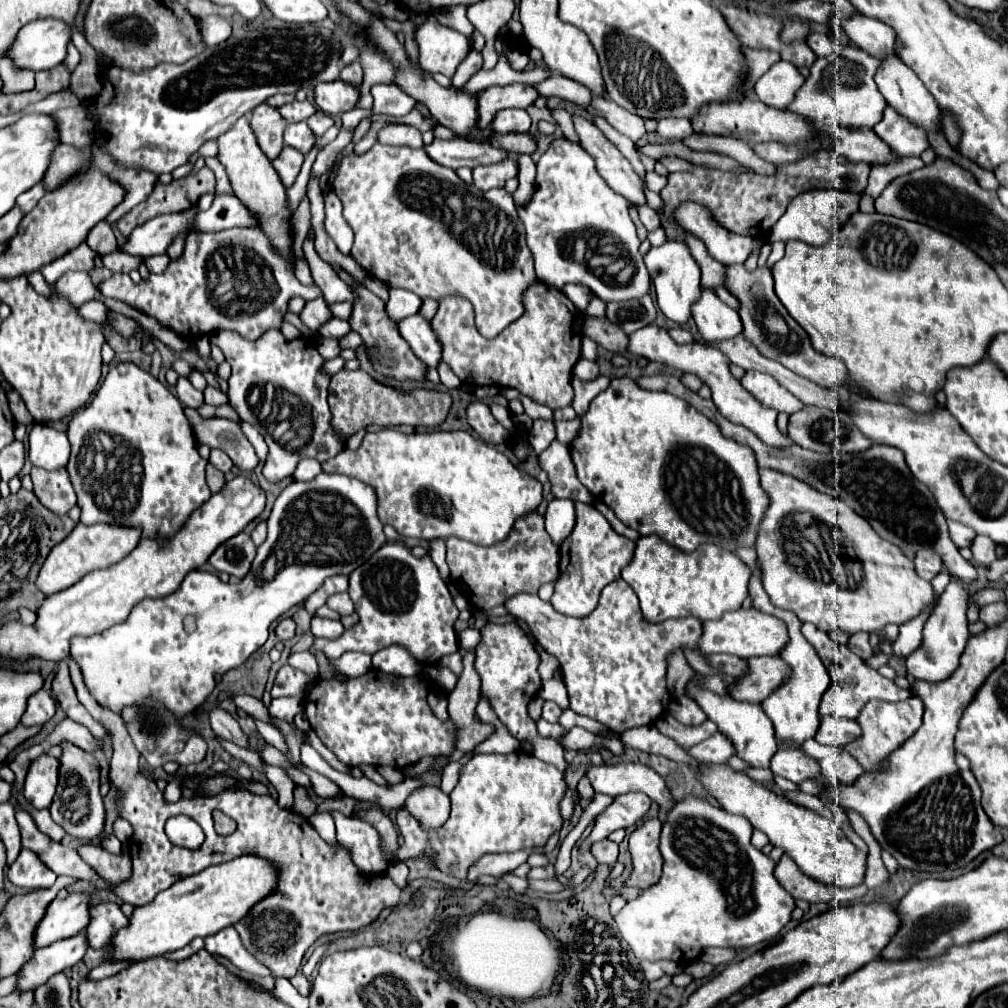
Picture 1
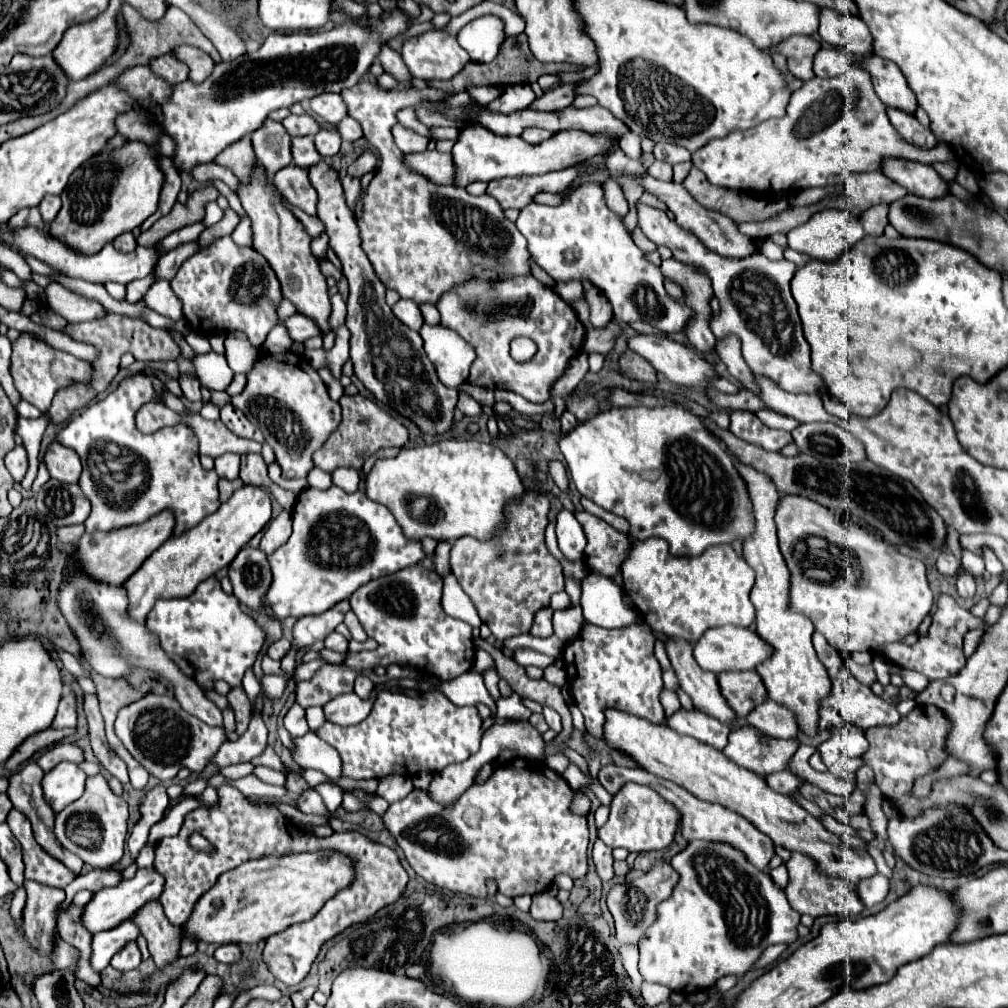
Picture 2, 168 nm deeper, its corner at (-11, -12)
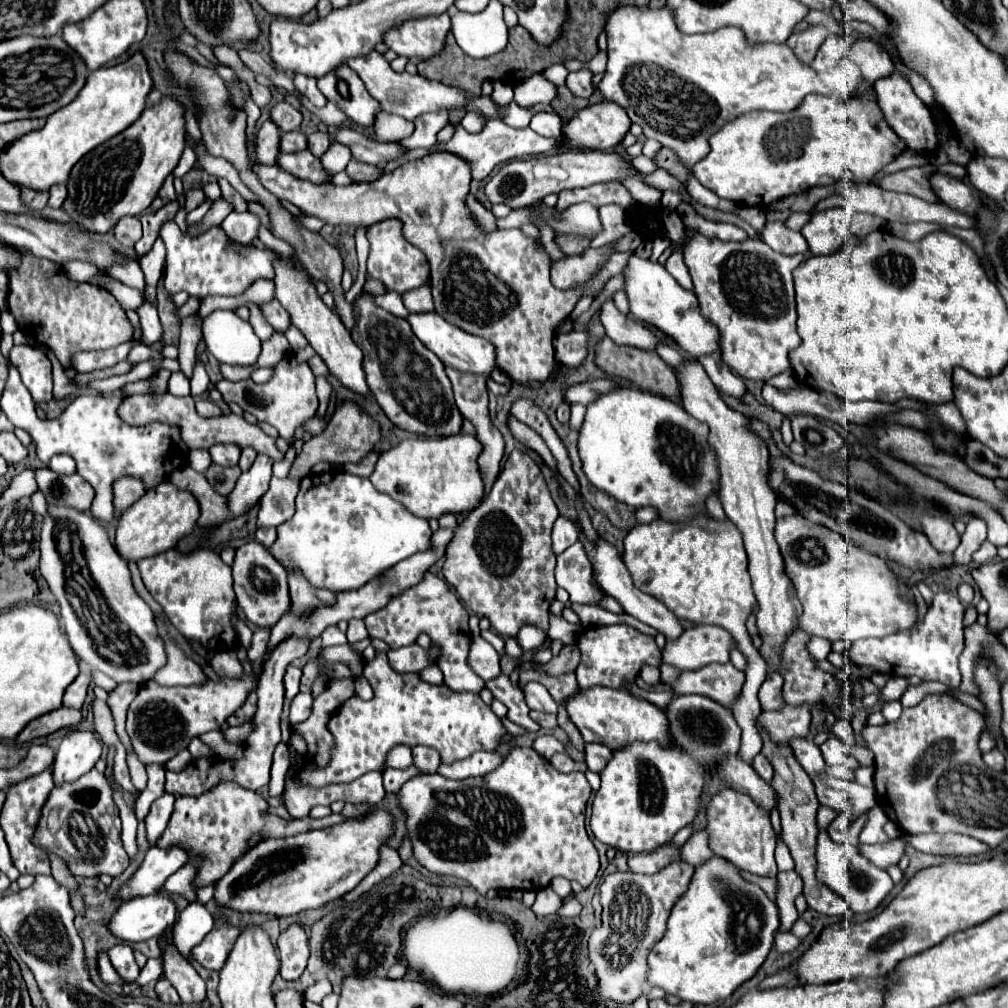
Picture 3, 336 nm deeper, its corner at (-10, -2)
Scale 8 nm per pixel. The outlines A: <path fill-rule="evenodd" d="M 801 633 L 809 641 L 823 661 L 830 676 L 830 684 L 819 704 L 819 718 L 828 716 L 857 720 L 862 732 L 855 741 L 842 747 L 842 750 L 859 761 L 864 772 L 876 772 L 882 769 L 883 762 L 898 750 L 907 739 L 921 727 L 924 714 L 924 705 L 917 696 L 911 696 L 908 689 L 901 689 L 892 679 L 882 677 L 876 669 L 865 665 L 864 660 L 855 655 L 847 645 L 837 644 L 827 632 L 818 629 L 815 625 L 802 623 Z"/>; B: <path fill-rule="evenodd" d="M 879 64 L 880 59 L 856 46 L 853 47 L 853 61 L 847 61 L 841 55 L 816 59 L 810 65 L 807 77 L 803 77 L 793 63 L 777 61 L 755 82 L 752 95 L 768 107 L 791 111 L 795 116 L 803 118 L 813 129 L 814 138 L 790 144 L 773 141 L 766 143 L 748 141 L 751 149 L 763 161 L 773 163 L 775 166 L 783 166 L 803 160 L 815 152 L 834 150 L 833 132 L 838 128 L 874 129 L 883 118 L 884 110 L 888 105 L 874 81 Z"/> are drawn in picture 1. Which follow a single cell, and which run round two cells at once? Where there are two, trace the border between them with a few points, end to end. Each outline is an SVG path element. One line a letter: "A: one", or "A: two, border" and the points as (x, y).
A: two, border (911, 696), (896, 702), (872, 699), (860, 710), (855, 717), (856, 719)
B: two, border (806, 77), (794, 93), (794, 97), (786, 105), (786, 109)

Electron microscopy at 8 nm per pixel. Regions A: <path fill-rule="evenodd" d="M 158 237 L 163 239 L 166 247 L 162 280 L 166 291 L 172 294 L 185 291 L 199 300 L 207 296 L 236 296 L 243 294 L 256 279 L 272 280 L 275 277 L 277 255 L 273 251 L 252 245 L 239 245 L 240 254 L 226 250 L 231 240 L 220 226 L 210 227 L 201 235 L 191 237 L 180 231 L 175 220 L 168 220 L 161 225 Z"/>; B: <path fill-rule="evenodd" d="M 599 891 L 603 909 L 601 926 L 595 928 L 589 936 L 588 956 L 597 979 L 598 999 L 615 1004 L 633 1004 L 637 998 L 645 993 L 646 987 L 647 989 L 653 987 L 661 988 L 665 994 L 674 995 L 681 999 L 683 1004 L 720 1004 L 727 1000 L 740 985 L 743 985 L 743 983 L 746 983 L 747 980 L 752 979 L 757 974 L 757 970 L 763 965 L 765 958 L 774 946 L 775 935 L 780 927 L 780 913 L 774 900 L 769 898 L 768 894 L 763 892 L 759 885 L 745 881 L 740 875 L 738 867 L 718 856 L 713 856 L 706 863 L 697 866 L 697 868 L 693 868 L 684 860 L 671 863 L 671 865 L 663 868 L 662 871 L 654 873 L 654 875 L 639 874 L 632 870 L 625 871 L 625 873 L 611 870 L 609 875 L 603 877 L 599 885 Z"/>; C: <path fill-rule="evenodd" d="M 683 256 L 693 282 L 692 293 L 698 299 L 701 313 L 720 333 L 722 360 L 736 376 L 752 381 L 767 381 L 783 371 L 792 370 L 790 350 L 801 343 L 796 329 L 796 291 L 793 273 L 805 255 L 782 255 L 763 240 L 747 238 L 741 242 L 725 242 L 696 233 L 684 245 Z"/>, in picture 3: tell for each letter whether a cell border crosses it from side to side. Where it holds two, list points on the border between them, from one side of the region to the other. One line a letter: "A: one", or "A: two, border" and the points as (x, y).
A: one
B: two, border (694, 868), (686, 891), (669, 912), (664, 934), (647, 955), (646, 986)
C: one

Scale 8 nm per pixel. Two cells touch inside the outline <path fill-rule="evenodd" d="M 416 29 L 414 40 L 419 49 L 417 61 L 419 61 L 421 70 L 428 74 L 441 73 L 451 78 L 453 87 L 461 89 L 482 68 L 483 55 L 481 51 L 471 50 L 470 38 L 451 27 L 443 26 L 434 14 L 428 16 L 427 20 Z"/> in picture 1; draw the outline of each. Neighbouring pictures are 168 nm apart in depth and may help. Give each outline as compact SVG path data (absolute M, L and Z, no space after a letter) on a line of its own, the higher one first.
M434 14L428 16L427 20L416 29L414 40L419 49L417 61L419 61L420 69L428 74L441 73L449 78L453 77L457 67L471 51L470 38L451 27L443 26Z
M472 49L457 67L456 73L451 77L452 86L457 89L464 87L469 82L469 79L482 68L483 62L481 51Z

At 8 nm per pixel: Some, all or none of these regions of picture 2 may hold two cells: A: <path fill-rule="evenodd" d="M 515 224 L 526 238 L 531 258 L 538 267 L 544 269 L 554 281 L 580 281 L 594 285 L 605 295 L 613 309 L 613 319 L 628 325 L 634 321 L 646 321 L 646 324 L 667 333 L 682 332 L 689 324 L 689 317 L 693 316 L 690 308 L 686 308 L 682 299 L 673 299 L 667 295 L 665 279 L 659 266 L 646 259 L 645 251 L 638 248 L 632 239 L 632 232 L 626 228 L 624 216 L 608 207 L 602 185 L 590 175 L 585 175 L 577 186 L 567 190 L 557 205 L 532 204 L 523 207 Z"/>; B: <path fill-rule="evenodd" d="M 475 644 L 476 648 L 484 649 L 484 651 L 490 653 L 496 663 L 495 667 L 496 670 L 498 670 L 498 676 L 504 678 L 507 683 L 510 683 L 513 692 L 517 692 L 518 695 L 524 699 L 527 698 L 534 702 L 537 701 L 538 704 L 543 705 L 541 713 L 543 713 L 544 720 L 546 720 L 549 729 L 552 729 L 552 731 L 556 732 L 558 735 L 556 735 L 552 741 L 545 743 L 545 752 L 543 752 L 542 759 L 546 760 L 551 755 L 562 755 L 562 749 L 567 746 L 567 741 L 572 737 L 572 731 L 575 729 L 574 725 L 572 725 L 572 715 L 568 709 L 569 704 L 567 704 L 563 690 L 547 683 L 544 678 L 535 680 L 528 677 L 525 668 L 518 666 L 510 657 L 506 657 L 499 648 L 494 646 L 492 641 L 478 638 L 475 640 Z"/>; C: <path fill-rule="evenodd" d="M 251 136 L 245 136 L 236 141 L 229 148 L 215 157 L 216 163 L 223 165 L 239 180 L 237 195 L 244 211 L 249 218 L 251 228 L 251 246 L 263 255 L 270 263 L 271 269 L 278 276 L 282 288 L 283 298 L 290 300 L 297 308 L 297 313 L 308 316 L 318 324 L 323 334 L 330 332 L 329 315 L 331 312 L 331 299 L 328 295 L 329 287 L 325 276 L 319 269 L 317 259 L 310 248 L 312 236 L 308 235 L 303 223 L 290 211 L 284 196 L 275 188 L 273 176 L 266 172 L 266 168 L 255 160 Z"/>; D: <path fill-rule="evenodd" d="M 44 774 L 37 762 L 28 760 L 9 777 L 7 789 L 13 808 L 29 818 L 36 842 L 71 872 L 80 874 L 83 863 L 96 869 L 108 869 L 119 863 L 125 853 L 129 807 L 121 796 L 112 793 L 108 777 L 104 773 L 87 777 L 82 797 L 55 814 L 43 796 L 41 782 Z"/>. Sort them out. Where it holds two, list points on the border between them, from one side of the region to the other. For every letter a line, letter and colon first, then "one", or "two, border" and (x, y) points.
A: one
B: two, border (543, 706), (551, 707), (559, 715), (561, 728), (558, 733)
C: two, border (256, 161), (249, 172), (248, 180), (239, 182)
D: two, border (55, 814), (53, 826), (55, 837), (65, 848), (73, 852), (83, 862)

